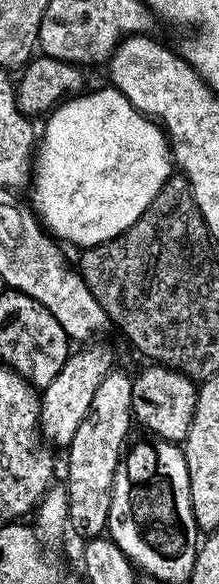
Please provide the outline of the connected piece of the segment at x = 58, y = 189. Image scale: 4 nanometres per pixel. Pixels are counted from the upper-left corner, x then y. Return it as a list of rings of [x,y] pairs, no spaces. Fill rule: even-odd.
[[[114,86],[106,87],[96,92],[87,90],[62,101],[46,117],[47,125],[41,128],[41,139],[33,157],[30,207],[56,241],[76,244],[79,250],[96,248],[127,232],[149,210],[149,202],[157,198],[163,183],[173,175],[171,146],[162,127],[134,108],[129,98]]]

